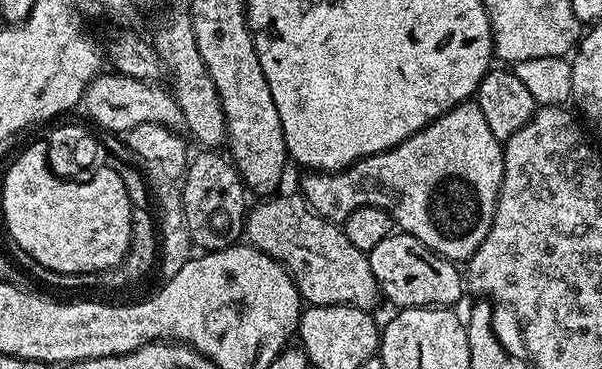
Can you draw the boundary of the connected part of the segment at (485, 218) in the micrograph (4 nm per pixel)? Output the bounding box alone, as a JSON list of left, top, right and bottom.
[299,101,505,261]

